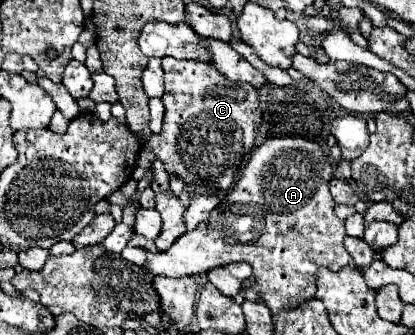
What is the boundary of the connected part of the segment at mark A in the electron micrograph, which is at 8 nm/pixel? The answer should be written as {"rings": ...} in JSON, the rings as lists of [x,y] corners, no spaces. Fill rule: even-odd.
{"rings":[[[302,136],[268,138],[264,144],[254,148],[248,164],[244,166],[242,178],[224,194],[220,206],[212,212],[212,216],[196,230],[180,236],[170,250],[158,254],[146,252],[146,268],[154,276],[182,278],[204,274],[210,268],[218,268],[230,262],[248,262],[254,268],[256,276],[256,300],[262,300],[272,314],[278,314],[286,308],[296,308],[314,296],[316,272],[320,268],[338,272],[338,268],[350,264],[350,254],[344,248],[344,220],[334,214],[336,202],[328,190],[332,176],[332,160],[324,154],[318,142]]]}

